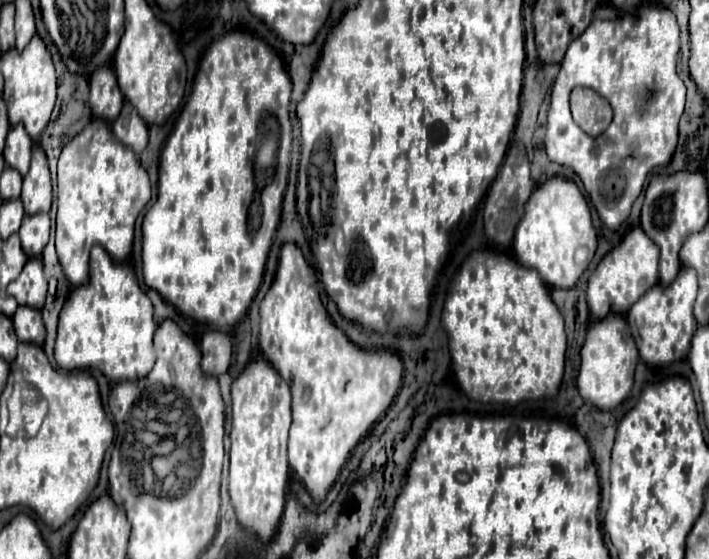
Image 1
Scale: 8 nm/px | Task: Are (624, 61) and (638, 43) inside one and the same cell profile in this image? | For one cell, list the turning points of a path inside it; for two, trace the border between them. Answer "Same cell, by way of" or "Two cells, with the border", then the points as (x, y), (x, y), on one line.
Same cell, by way of (633, 52)

